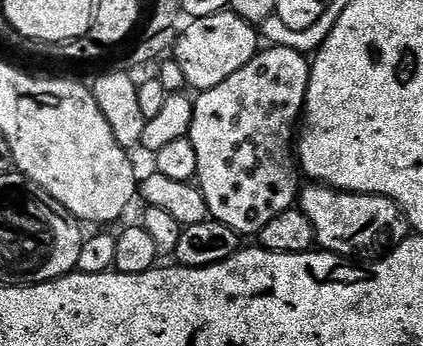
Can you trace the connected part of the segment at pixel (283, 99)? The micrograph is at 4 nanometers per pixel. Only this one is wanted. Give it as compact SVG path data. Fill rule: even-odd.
M290 44L272 46L269 50L261 49L254 56L254 60L250 60L250 64L246 64L246 68L238 68L238 72L234 72L234 76L230 76L227 80L222 80L222 84L218 84L218 88L210 88L195 95L194 141L198 152L198 185L208 204L211 221L226 224L226 228L234 228L234 232L238 232L241 236L259 235L260 230L266 228L266 224L270 224L270 220L274 220L274 216L282 216L282 212L291 210L297 205L298 195L302 189L302 181L300 182L302 174L298 169L298 154L294 149L294 143L298 138L298 127L301 125L304 114L304 101L308 98L308 81L312 75L309 59L304 58L307 57Z

